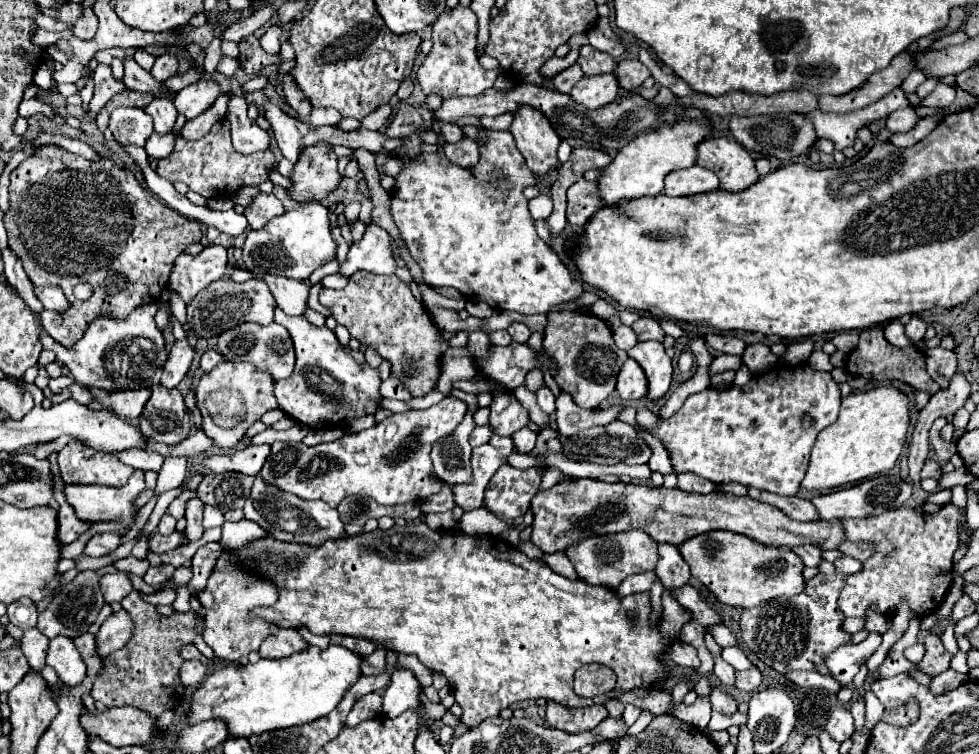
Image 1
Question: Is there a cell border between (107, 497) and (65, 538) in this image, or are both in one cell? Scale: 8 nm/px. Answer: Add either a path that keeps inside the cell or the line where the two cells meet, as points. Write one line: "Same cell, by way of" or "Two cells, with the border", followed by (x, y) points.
Two cells, with the border (65, 483), (64, 497), (66, 497), (66, 502), (73, 508), (73, 511), (76, 513), (76, 516), (80, 520), (88, 521), (91, 525)

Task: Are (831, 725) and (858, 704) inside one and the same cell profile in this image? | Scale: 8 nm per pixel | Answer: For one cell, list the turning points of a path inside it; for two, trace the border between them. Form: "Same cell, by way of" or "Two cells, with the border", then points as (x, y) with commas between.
Two cells, with the border (850, 710), (852, 716), (854, 717), (855, 730)

